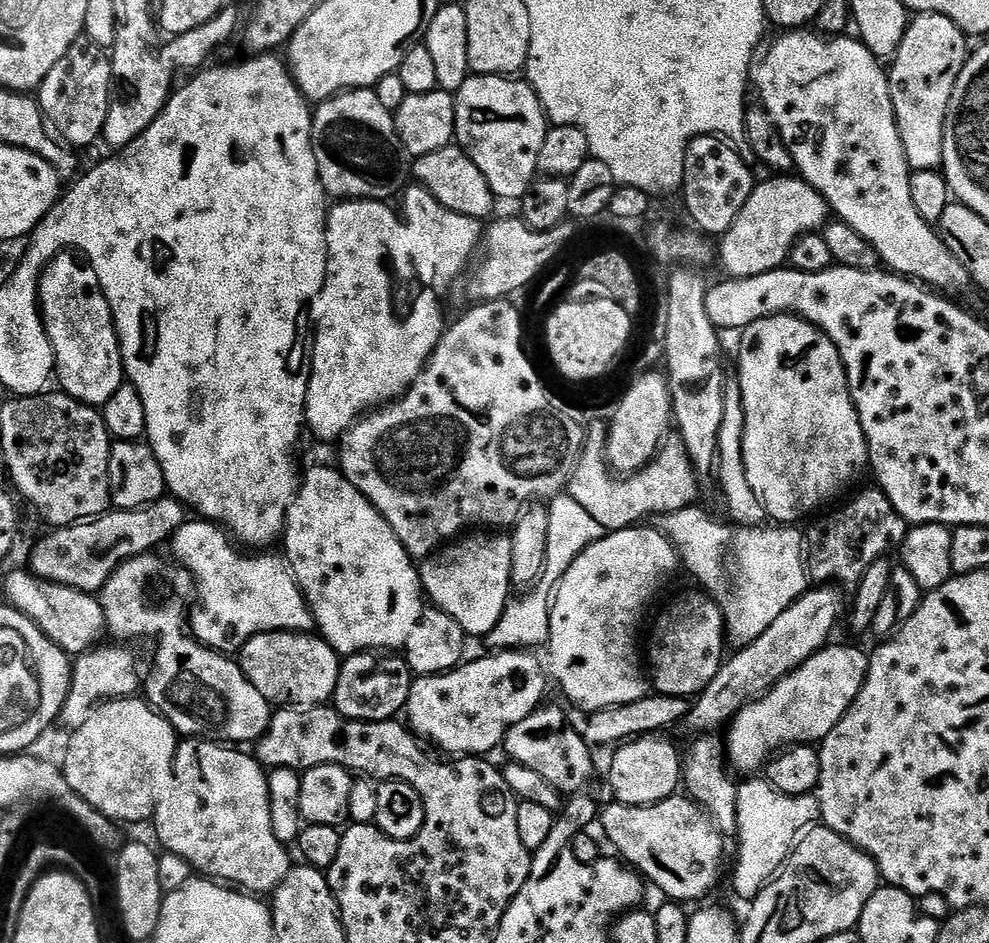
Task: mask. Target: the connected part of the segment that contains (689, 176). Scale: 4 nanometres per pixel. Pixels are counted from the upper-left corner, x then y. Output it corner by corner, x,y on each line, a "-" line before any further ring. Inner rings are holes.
699,136
690,142
684,163
682,197
701,233
723,238
734,225
739,211
746,206
754,187
752,172
745,157
719,136

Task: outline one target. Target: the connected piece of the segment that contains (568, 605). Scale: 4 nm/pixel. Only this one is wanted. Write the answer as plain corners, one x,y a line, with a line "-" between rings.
633,526
608,532
598,542
583,548
565,567
568,569
556,588
556,597
550,600
546,664
551,679
560,683
570,703
588,708
589,713
597,712
599,708
638,702
650,692
650,680
642,667
642,652
636,649
636,631
652,599
663,590
664,583
675,574
676,568
681,567
681,562
672,543
657,528
644,527

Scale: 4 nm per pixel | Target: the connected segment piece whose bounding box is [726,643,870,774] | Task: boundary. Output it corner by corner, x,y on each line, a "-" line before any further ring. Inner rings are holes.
834,644
821,648
732,717
726,728
726,760
737,773
759,773
756,771
759,768
761,771
770,757
785,746
815,745
824,740
834,726
838,726
849,706
858,698
864,679
868,677
870,656
860,648

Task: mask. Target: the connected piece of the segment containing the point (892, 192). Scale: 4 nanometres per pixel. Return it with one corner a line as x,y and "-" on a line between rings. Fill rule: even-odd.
788,30
780,34
772,49
764,57
761,55
755,65
755,95
756,92
760,95
759,103
778,126
788,153
792,155
795,171
807,184
814,186
818,194
822,194
829,209
835,215
837,212
843,223
854,226
854,230
878,250
881,261
893,273
936,290
946,288
960,292
972,284
972,276
948,249
943,235
933,225
927,224
922,214
918,214
918,206
914,206
910,194
912,172
904,139
900,137
885,65
877,60
863,40
851,40
849,36
825,38
812,30

